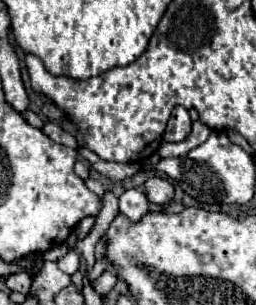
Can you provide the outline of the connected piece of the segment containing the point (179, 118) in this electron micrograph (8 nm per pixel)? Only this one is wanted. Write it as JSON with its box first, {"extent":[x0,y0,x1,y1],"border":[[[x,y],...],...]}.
{"extent":[164,105,192,143],"border":[[[182,105],[174,107],[168,127],[166,127],[166,133],[164,133],[164,141],[172,141],[172,143],[184,141],[190,135],[190,127],[192,127],[192,121],[190,121],[188,111]]]}

